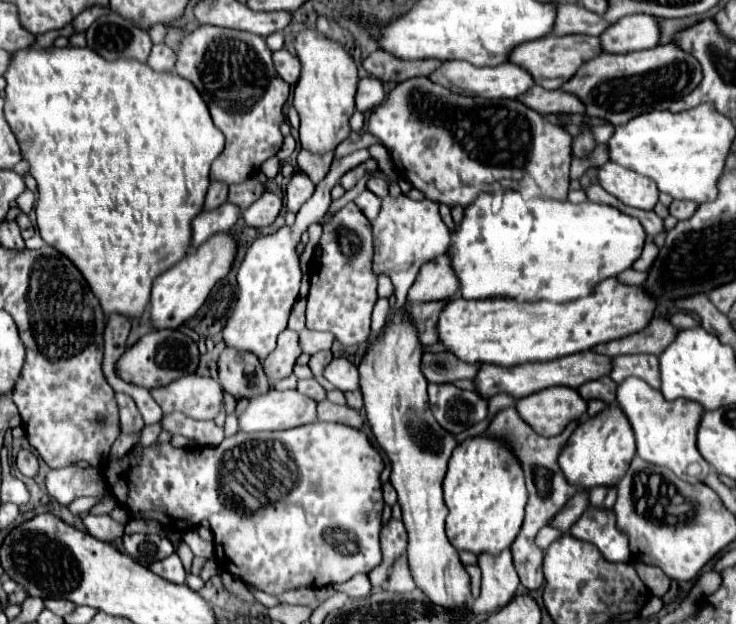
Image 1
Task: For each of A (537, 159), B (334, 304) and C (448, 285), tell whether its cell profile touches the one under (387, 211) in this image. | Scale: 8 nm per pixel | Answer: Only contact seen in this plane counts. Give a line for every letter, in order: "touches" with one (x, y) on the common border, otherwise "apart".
A: touches (432, 200)
B: touches (373, 250)
C: touches (419, 272)

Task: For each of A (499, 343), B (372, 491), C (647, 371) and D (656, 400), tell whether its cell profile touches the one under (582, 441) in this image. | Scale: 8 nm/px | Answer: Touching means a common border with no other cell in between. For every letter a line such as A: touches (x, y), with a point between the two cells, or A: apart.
A: apart
B: apart
C: apart
D: touches (629, 425)

